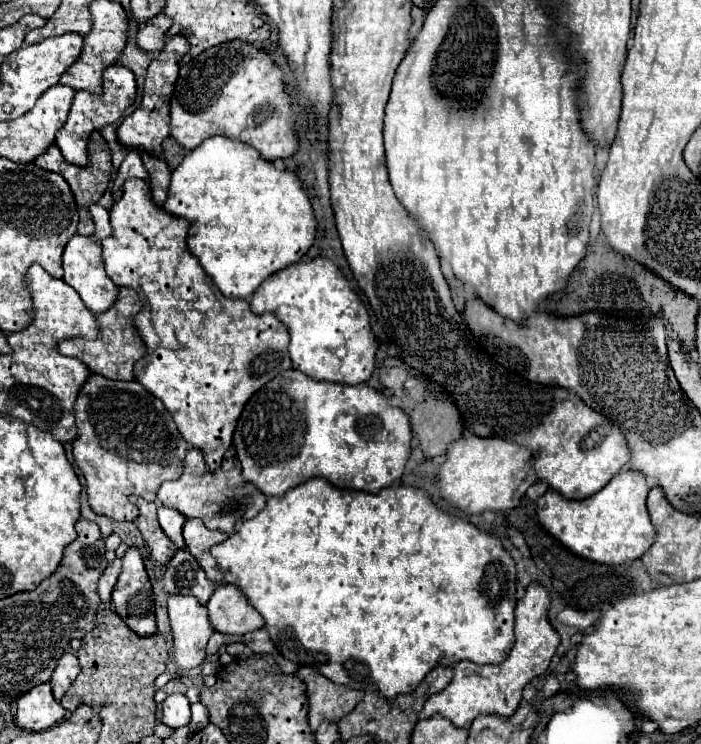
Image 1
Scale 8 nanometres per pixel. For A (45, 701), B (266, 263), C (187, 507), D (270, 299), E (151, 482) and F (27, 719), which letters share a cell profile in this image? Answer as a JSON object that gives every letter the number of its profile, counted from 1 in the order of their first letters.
{"A":1,"B":2,"C":3,"D":4,"E":5,"F":1}

